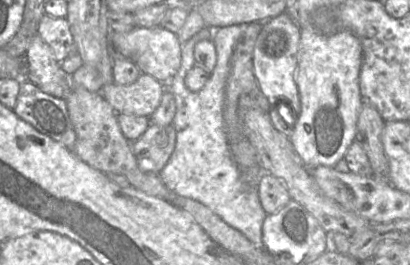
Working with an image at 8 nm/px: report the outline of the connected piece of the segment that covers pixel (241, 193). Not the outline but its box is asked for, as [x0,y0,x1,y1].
[158,24,267,247]

